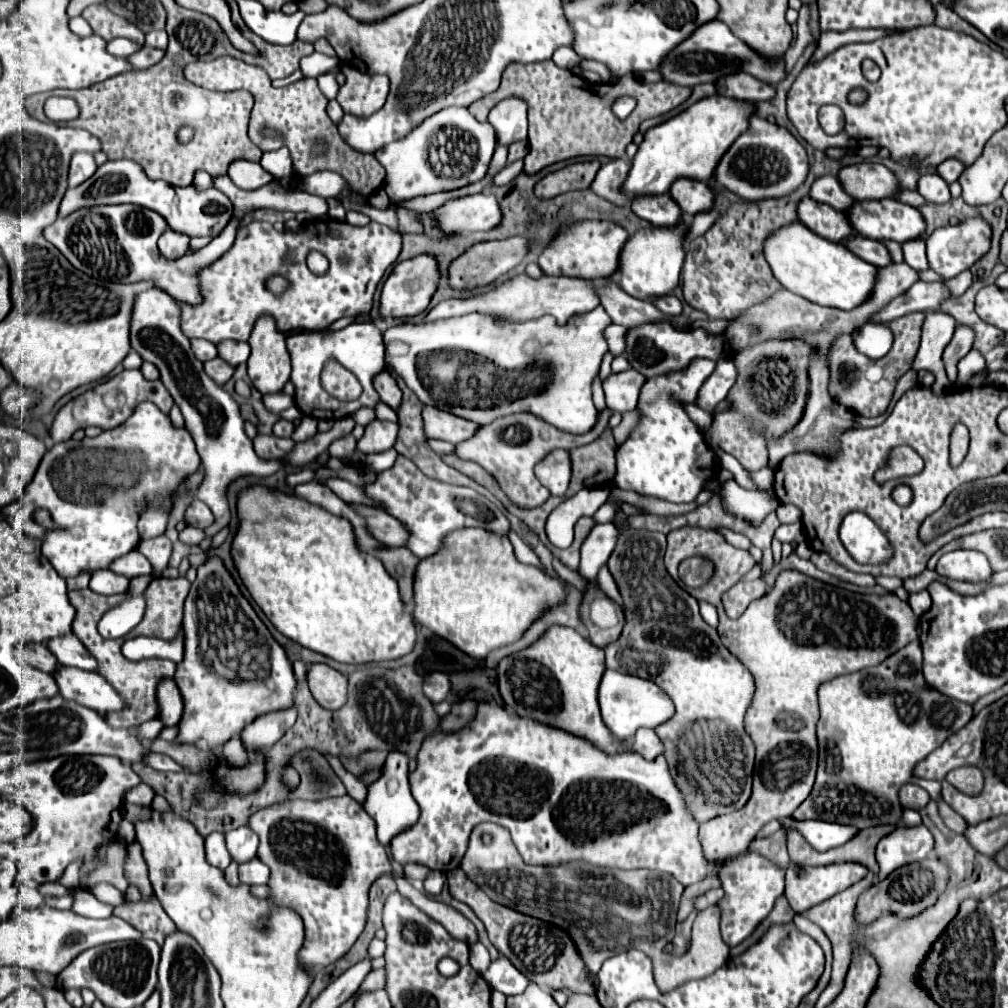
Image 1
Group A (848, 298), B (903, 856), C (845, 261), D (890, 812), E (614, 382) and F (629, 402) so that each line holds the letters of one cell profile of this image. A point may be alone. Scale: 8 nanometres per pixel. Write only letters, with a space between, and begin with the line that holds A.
A C
B
D
E F

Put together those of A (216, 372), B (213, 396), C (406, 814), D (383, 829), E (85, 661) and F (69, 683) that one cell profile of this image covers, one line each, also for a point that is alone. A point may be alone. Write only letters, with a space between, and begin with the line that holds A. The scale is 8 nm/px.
A
B
C D
E
F

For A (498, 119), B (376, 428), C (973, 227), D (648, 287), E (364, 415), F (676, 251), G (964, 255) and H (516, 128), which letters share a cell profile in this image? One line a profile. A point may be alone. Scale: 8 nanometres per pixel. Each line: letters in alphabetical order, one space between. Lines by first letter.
A H
B
C G
D F
E

